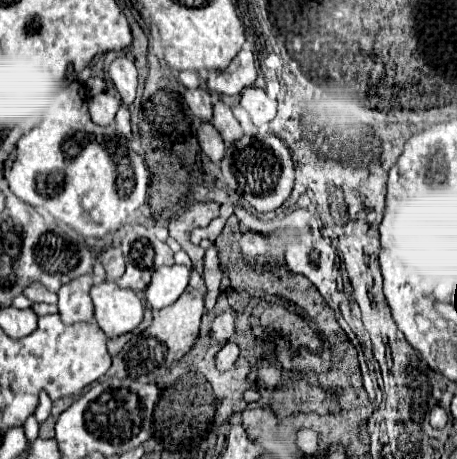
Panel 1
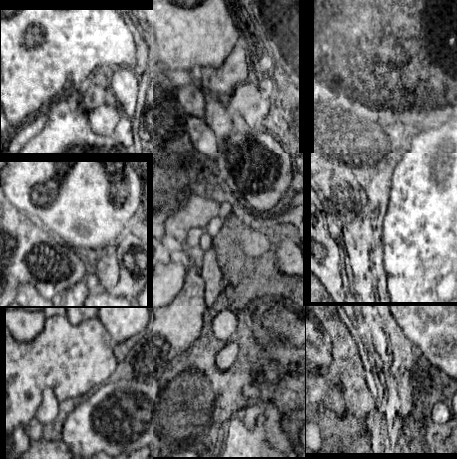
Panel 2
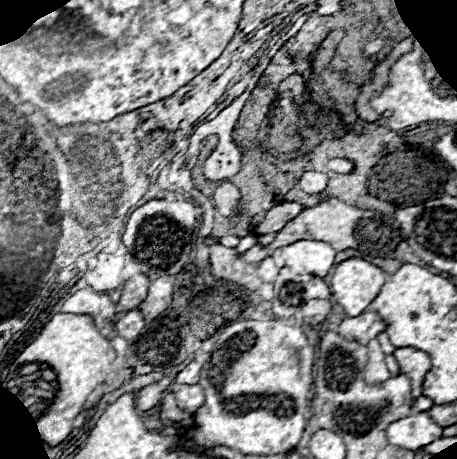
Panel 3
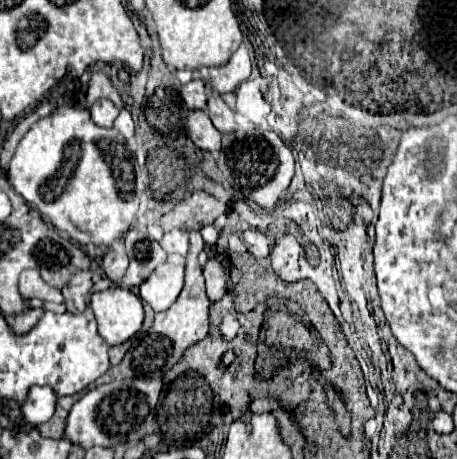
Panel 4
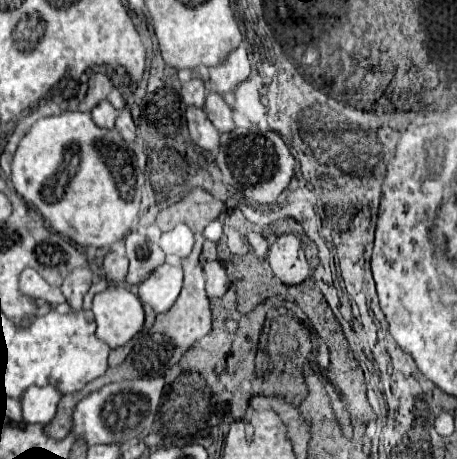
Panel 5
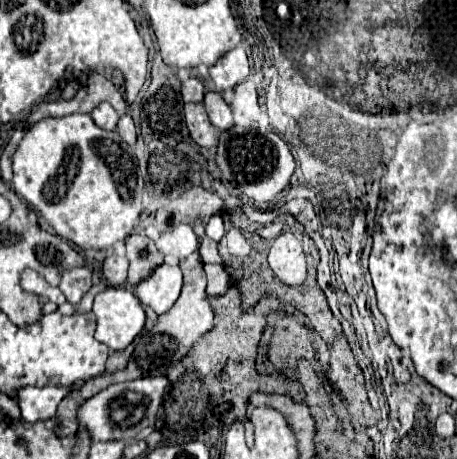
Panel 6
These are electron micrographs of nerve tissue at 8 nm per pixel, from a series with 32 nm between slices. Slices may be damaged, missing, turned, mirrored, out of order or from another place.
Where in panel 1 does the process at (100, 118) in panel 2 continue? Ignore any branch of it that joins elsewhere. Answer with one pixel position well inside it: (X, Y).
(103, 110)

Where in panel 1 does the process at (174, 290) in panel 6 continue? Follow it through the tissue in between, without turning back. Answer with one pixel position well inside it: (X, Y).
(168, 284)

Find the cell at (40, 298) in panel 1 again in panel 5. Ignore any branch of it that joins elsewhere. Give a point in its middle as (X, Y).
(31, 283)

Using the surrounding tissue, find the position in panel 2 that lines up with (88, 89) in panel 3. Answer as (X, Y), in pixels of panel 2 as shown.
(427, 175)

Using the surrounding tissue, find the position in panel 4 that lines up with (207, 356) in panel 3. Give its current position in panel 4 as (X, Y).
(130, 147)

